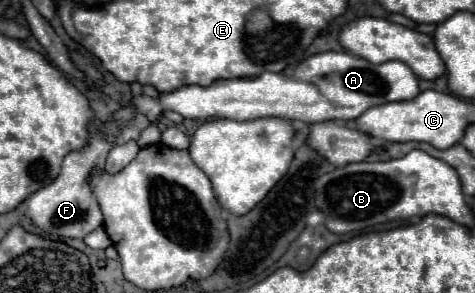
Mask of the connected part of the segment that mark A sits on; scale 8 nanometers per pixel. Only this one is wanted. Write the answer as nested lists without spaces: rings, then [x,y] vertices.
[[[323,52],[313,54],[303,60],[291,76],[279,72],[263,72],[257,78],[235,78],[235,80],[215,80],[211,86],[183,86],[175,92],[161,94],[157,100],[149,96],[135,98],[135,106],[141,114],[155,122],[165,110],[175,110],[185,118],[231,118],[231,120],[255,120],[265,116],[303,120],[303,122],[323,122],[323,120],[353,120],[365,110],[395,102],[411,100],[419,94],[417,76],[403,62],[371,64],[349,52]]]

